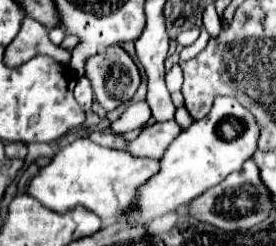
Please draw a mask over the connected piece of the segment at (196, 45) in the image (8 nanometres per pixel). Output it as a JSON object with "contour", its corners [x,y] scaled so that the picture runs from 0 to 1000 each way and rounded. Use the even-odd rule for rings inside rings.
{"contour":[[[732,118],[732,134],[725,134],[725,150],[696,175],[696,183],[681,183],[681,191],[667,191],[659,207],[652,207],[652,240],[659,248],[681,248],[681,240],[703,240],[739,191],[746,191],[746,175],[754,175],[754,159],[761,159],[761,134],[746,126],[746,118]]]}

